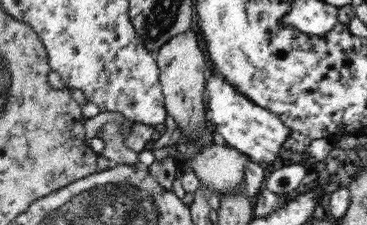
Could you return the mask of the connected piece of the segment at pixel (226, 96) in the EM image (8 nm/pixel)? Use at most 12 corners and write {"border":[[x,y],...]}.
{"border":[[208,73],[208,114],[229,147],[281,162],[290,130]]}

